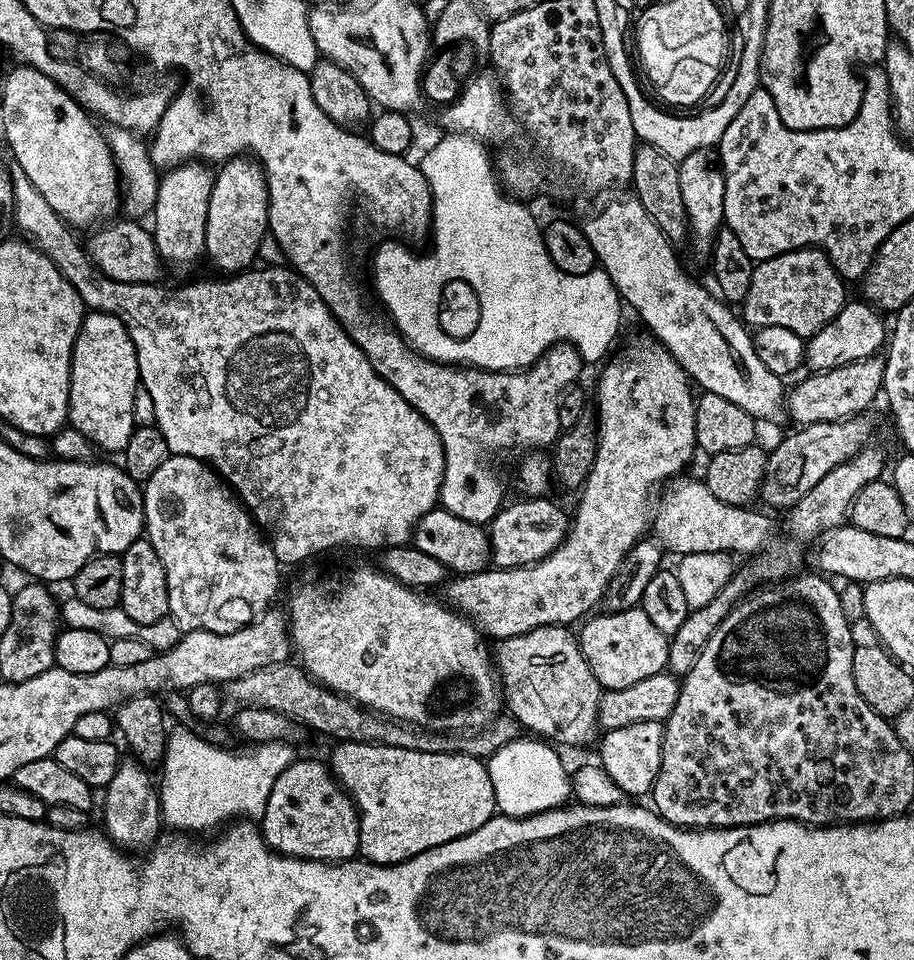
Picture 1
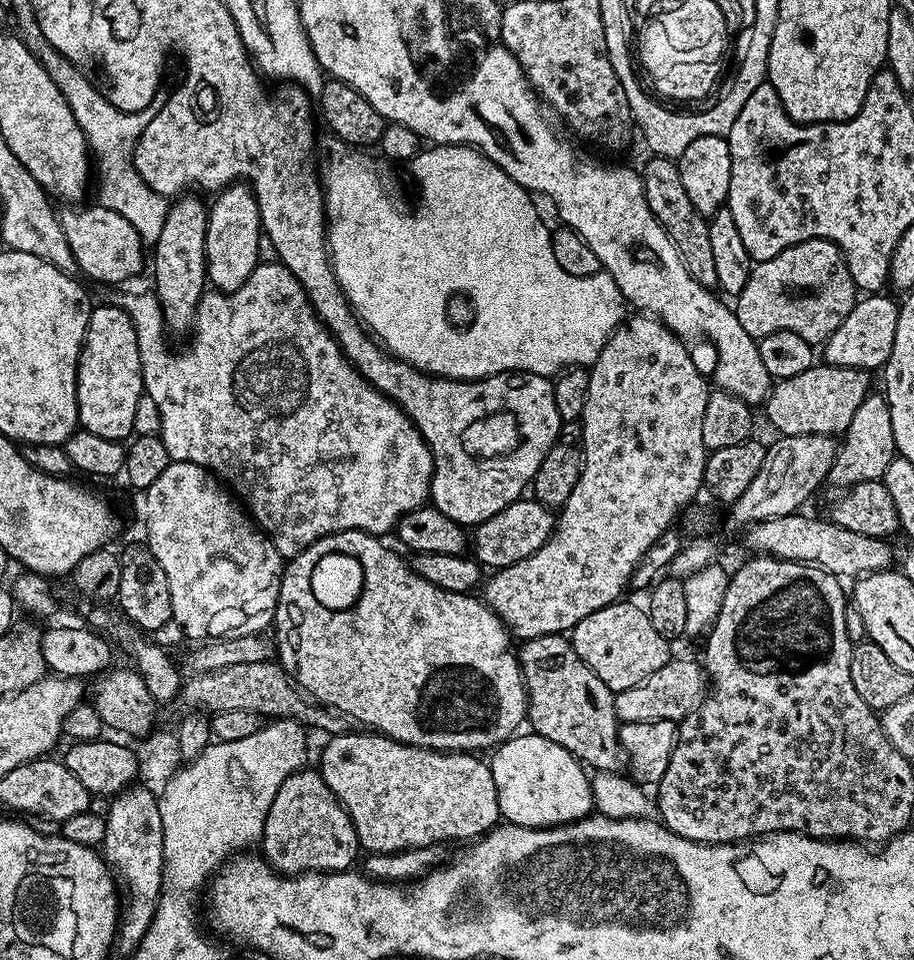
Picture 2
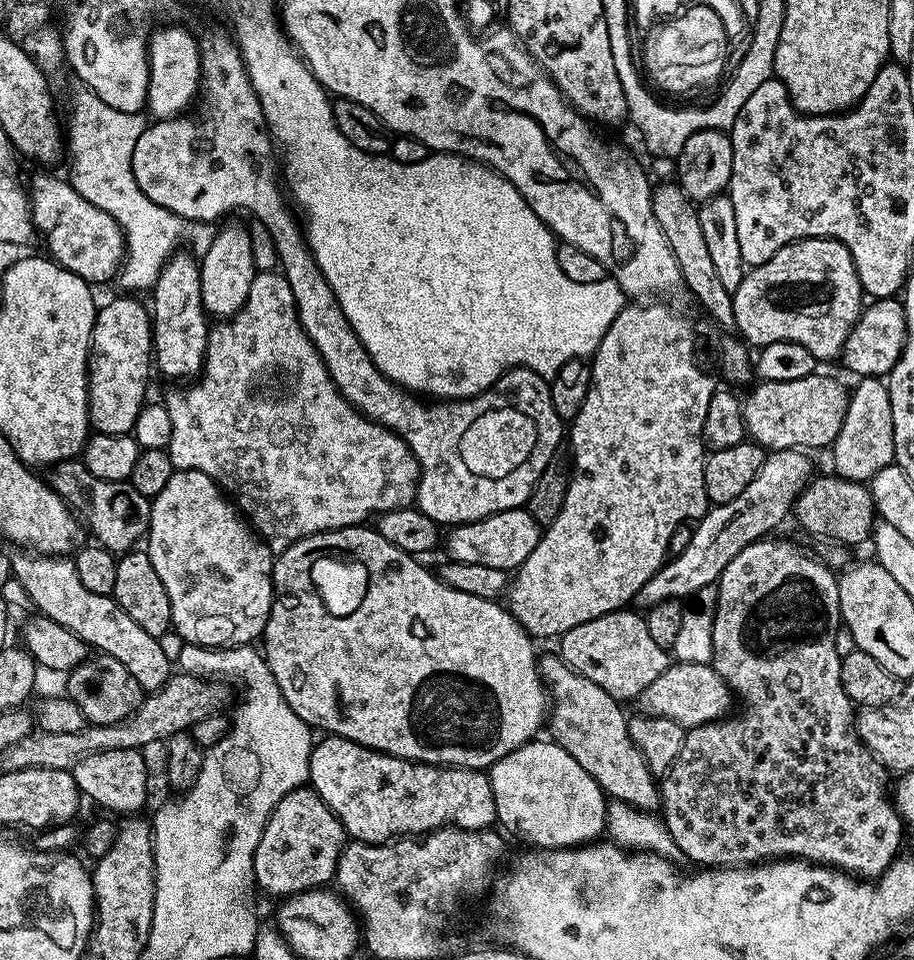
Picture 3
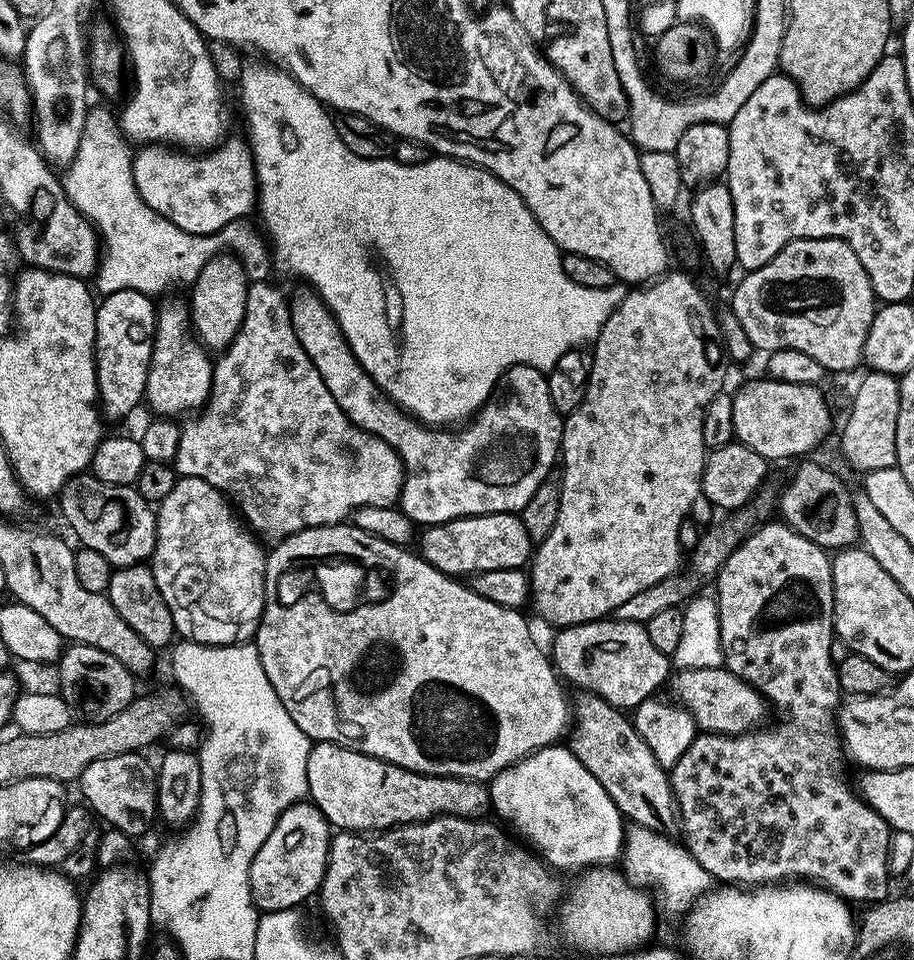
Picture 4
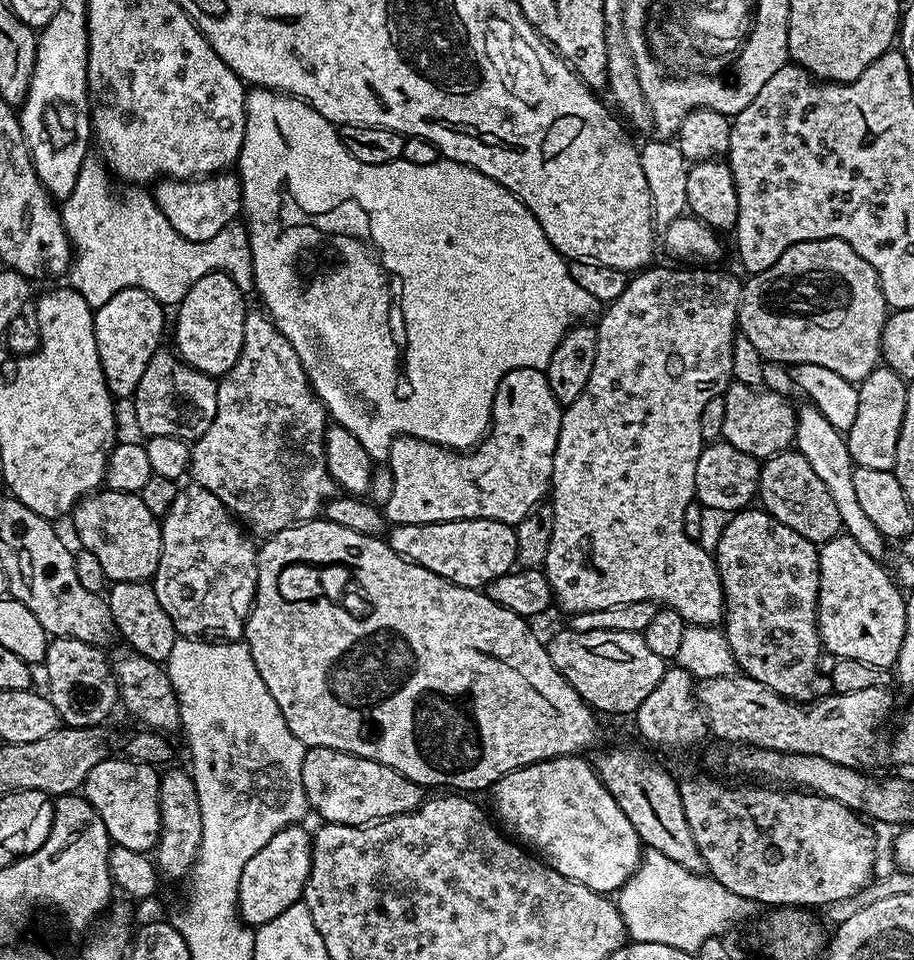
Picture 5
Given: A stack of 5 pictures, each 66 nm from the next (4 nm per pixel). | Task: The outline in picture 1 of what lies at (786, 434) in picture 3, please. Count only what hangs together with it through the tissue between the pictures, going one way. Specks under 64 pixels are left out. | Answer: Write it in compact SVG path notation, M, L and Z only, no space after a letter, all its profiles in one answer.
M877 354L867 356L858 362L850 362L846 366L838 366L829 372L808 374L805 380L791 385L786 396L786 412L797 421L797 425L817 424L818 422L834 422L846 420L849 416L867 413L868 407L881 395L884 387L885 357Z

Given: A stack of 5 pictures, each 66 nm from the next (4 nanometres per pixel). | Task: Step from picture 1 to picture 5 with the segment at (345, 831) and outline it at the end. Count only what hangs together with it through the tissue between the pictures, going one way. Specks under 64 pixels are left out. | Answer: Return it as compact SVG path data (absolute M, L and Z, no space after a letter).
M304 826L283 828L246 866L242 866L242 878L238 882L238 907L240 918L249 926L270 922L278 914L302 900L304 887L312 870L312 837Z

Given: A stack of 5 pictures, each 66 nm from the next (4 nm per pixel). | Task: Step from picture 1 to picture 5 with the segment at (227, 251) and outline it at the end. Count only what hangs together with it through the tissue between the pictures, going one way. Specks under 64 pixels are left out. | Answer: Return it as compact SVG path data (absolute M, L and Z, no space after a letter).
M210 272L194 282L176 312L175 351L181 360L207 376L225 376L238 362L244 341L246 293L224 272Z

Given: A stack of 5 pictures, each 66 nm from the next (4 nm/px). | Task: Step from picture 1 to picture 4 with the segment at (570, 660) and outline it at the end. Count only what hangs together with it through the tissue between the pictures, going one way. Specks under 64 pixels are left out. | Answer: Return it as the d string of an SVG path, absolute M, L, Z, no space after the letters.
M580 694L574 700L574 719L570 724L572 753L602 782L606 794L618 806L627 821L641 824L655 832L675 833L678 828L676 795L672 792L669 773L650 754L650 746L642 742L631 719L621 709L608 704L595 694Z

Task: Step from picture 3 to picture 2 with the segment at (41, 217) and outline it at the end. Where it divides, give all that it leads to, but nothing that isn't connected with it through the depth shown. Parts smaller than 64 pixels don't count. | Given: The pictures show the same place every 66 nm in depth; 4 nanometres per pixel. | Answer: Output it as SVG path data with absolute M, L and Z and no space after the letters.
M93 202L89 208L68 208L59 213L62 234L66 234L66 242L70 242L70 254L74 254L74 262L79 271L84 271L92 280L100 284L124 284L131 276L136 276L140 271L145 271L146 256L144 249L146 243L141 238L138 230L134 228L117 210L104 208L99 202Z

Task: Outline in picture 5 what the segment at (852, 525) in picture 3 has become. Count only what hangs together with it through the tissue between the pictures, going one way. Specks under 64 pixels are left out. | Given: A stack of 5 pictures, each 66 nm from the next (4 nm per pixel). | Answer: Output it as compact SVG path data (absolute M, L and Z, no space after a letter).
M785 450L761 463L758 500L764 511L778 518L778 522L790 526L790 530L798 530L802 538L814 545L822 545L830 538L841 535L838 506L834 506L834 498L830 498L826 482L822 482L822 478L810 470L810 462L806 462L798 451Z

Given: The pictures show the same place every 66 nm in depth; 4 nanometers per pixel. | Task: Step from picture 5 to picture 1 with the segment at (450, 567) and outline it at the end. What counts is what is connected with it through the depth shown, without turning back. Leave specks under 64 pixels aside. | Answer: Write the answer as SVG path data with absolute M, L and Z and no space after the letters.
M519 498L511 504L505 503L495 518L490 521L487 529L488 543L492 545L491 563L498 568L521 568L527 564L536 564L546 558L564 541L570 523L569 513L564 513L556 504L551 504L548 498Z

